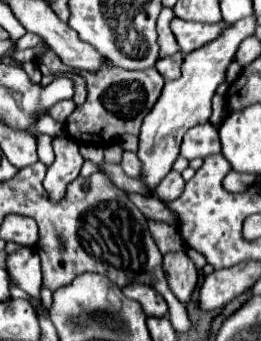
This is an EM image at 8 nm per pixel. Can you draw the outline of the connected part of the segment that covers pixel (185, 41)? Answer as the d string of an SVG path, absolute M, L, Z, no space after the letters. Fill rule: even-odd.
M174 17L170 21L170 29L172 29L182 53L190 53L194 49L200 49L208 41L216 39L226 27L228 27L228 23L224 23L224 21L220 25L196 25L194 21L192 23L180 21L178 17Z

